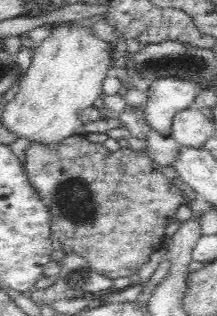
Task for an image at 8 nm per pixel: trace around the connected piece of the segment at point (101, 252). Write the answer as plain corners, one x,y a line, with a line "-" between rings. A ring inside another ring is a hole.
85,134
69,135
67,138
61,139
61,142
58,142
57,146
46,146
43,142
30,143
29,148
25,150
23,166
25,166
24,172
27,179
29,179
33,191
37,193
39,201
43,202
43,205
49,210
52,219
52,237
57,246
61,247
65,254
77,253
79,256
87,259
89,268
111,280
128,277
130,274
133,274
133,272
137,273
140,270
143,264
149,260
150,256
164,244
164,231
166,227
177,220
177,210
188,202
187,198
182,193
180,184
178,182
172,182
169,178
165,178
163,175
164,168
156,164
153,158
150,158
146,154
145,150
133,151
131,148
120,148
118,152
109,152
102,144
93,144
93,142
89,142
89,140
85,138

